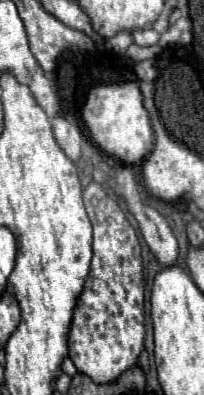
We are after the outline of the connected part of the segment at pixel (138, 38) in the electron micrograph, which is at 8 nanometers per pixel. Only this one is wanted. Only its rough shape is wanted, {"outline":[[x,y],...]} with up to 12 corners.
{"outline":[[153,28],[133,32],[135,44],[155,46],[159,34]]}

